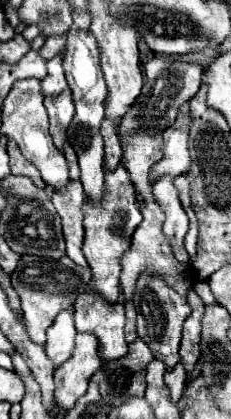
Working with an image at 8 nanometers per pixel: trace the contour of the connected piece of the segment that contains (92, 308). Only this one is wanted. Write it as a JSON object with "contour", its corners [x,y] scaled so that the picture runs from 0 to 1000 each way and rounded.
{"contour":[[[351,709],[316,728],[325,785],[342,795],[403,795],[429,814],[429,857],[446,871],[550,847],[550,814],[532,804],[541,737],[532,714],[498,728],[446,728],[429,709]]]}

